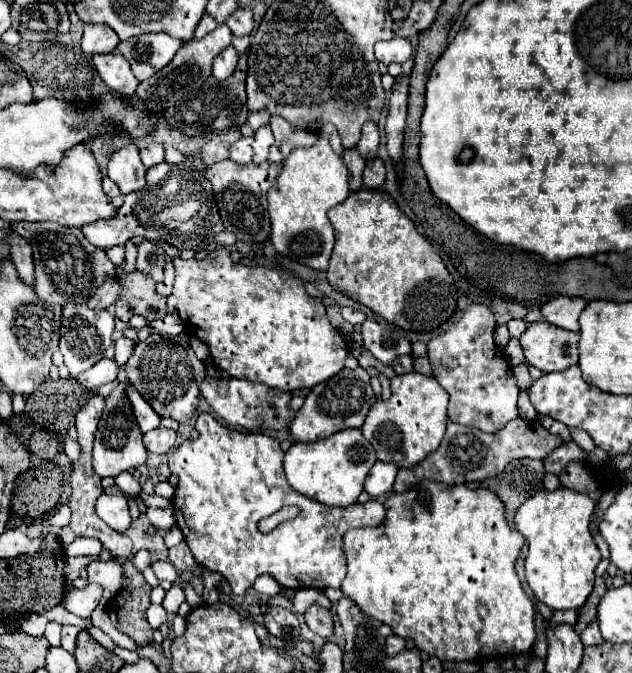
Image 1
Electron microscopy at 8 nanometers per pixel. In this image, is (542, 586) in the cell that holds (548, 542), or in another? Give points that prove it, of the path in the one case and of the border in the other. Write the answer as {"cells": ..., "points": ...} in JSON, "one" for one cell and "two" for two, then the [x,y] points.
{"cells":"one","points":[[552,566]]}

